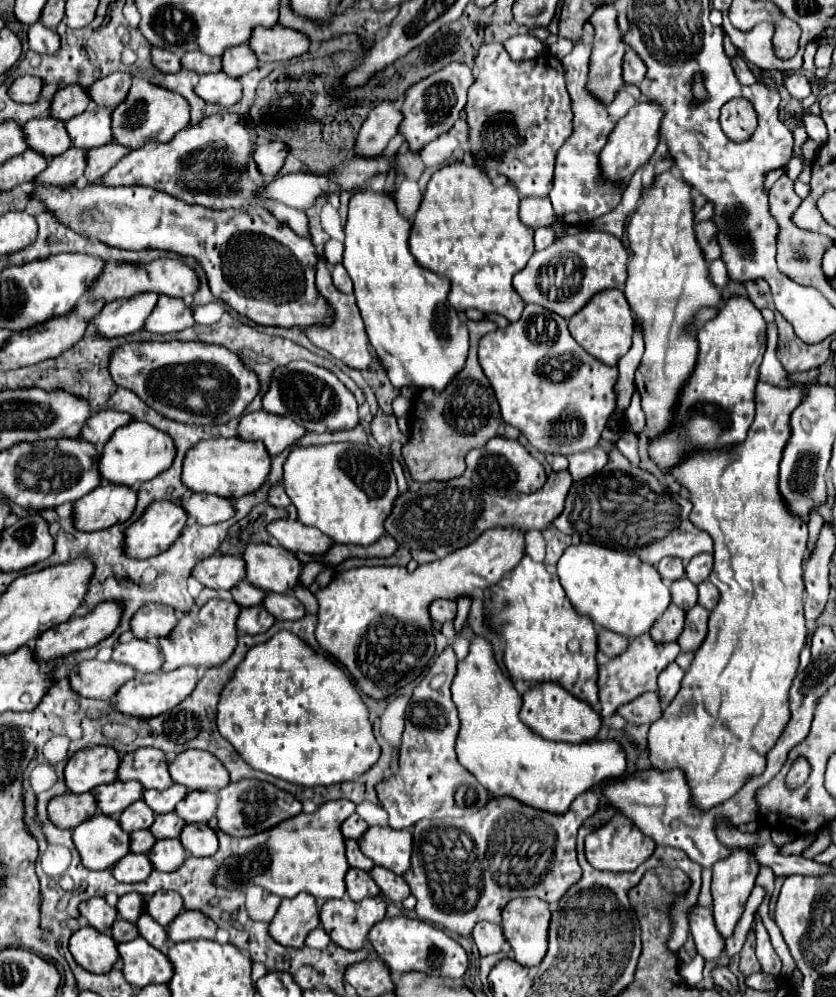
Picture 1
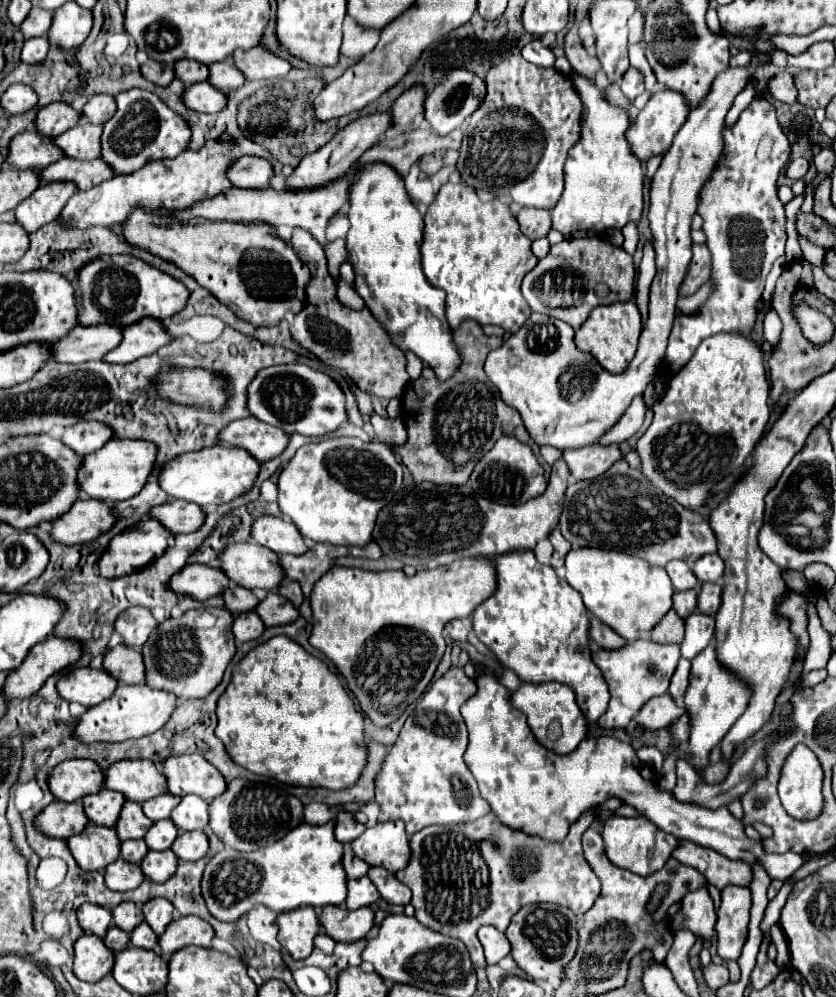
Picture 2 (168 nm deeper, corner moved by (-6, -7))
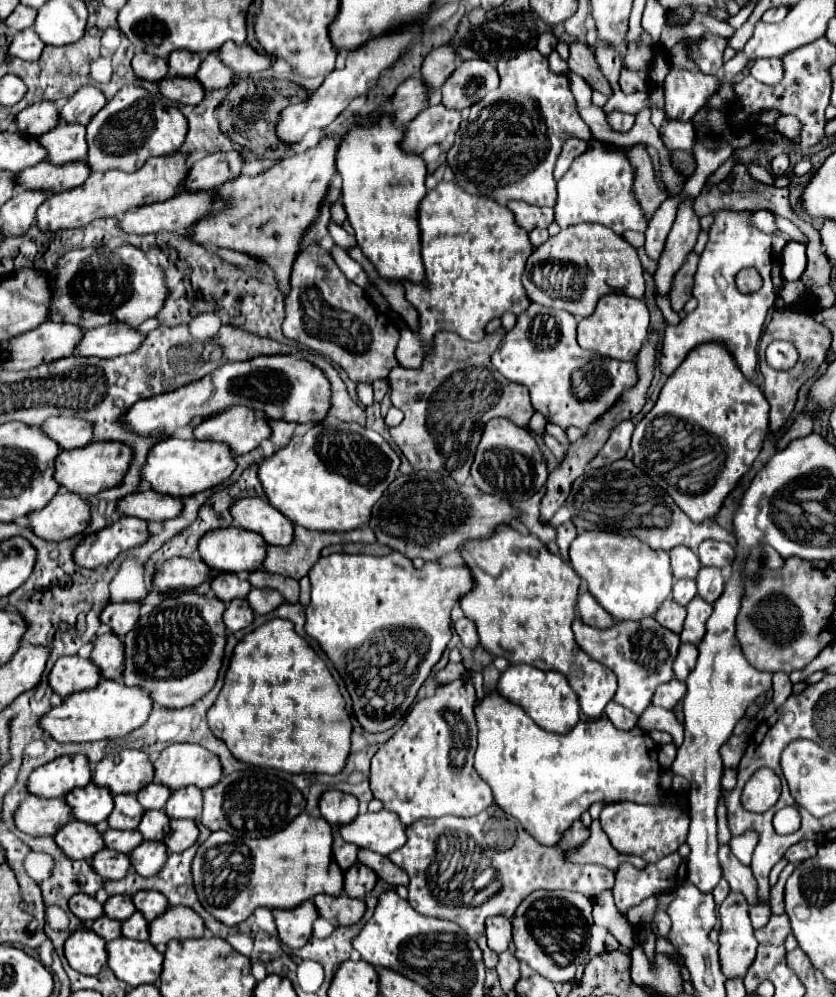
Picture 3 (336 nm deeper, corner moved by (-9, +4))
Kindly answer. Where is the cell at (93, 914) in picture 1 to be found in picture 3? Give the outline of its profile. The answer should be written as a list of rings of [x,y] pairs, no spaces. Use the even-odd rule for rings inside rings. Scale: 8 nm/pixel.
[[[78,893],[70,899],[70,911],[82,921],[98,919],[104,915],[104,907],[92,895],[86,895],[86,893]]]

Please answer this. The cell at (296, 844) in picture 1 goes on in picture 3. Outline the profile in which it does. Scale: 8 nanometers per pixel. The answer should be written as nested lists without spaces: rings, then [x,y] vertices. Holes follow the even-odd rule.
[[[308,813],[298,815],[294,823],[286,829],[278,831],[266,839],[246,839],[246,837],[232,837],[226,831],[212,833],[196,851],[192,861],[194,885],[200,903],[204,909],[220,919],[224,925],[238,925],[242,923],[256,907],[270,907],[270,909],[290,909],[298,907],[298,903],[314,899],[318,893],[328,895],[342,895],[344,893],[344,871],[334,863],[332,853],[332,827],[322,817],[310,817]]]

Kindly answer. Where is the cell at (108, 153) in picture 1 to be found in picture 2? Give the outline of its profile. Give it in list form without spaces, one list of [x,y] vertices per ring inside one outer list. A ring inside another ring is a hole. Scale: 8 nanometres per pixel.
[[[61,158],[39,172],[41,182],[73,182],[79,192],[89,190],[107,178],[113,178],[113,174],[107,162],[101,158],[95,162],[75,162],[75,158]]]

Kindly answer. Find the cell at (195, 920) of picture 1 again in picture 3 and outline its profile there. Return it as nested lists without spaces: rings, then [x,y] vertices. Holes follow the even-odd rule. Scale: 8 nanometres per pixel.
[[[168,907],[164,915],[150,923],[150,943],[164,949],[172,939],[192,939],[204,935],[202,917],[190,907]]]

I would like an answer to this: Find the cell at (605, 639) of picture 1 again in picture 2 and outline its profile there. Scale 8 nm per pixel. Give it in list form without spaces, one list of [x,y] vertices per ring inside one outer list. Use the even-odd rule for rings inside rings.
[[[591,618],[591,626],[589,626],[589,636],[597,642],[599,648],[605,650],[613,650],[615,646],[623,646],[623,638],[619,638],[619,634],[615,634],[609,626],[603,626],[603,622],[599,622],[597,618]]]

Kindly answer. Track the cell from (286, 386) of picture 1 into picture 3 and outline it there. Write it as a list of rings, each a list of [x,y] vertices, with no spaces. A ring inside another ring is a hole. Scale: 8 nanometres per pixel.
[[[262,355],[242,363],[228,363],[214,373],[184,385],[176,391],[142,399],[134,403],[122,417],[138,435],[172,435],[176,429],[188,425],[192,419],[210,417],[232,405],[246,405],[262,411],[270,419],[294,421],[294,423],[320,423],[330,411],[332,387],[324,371],[294,355]]]

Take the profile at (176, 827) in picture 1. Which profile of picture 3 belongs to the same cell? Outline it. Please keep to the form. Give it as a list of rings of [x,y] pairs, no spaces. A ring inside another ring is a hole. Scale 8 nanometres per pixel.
[[[146,811],[138,825],[138,831],[144,839],[162,841],[166,837],[166,831],[170,831],[170,819],[164,811]]]

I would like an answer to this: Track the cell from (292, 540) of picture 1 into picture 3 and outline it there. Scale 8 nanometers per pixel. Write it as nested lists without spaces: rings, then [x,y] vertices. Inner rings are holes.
[[[238,499],[230,511],[236,525],[262,535],[270,545],[286,545],[294,539],[294,523],[264,499]]]

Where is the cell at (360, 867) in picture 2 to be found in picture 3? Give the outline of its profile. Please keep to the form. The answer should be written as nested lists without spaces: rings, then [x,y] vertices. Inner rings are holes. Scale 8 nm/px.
[[[334,835],[334,857],[340,865],[340,869],[350,869],[358,861],[358,847],[352,843],[346,843],[340,835]]]

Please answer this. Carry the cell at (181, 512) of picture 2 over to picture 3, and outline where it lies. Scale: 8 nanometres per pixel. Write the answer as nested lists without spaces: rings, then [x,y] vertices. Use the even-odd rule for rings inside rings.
[[[146,489],[124,497],[118,503],[118,511],[146,521],[168,521],[176,519],[178,511],[182,511],[182,499],[170,499],[170,495],[158,495],[158,491]]]

